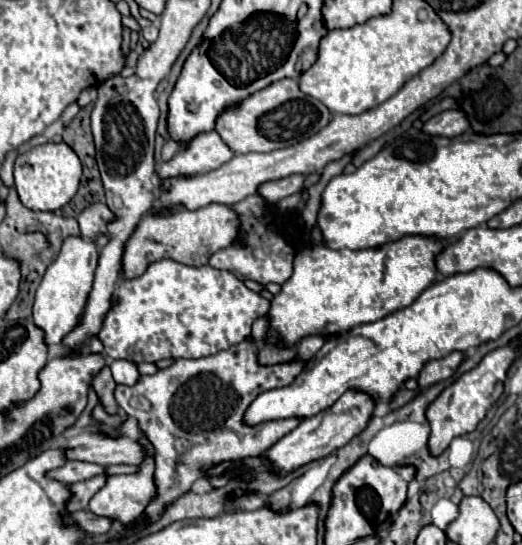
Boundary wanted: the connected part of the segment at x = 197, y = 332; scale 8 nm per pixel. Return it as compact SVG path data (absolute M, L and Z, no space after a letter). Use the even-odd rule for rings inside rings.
M175 260L153 262L147 272L135 280L119 282L119 304L111 308L99 330L107 358L123 358L133 362L157 362L161 358L203 358L227 350L251 336L251 326L259 316L269 312L270 302L253 292L231 272L211 266L185 266Z

